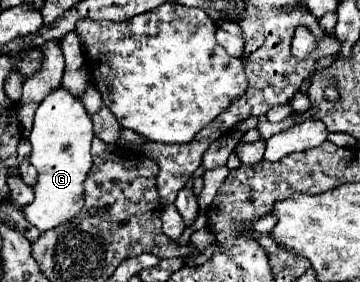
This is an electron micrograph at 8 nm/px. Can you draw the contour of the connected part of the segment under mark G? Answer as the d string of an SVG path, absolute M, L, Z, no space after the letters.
M63 87L51 91L35 111L31 143L31 165L39 171L35 185L35 201L23 209L25 219L39 231L55 229L79 213L85 201L85 177L93 165L91 159L93 123L83 103Z

